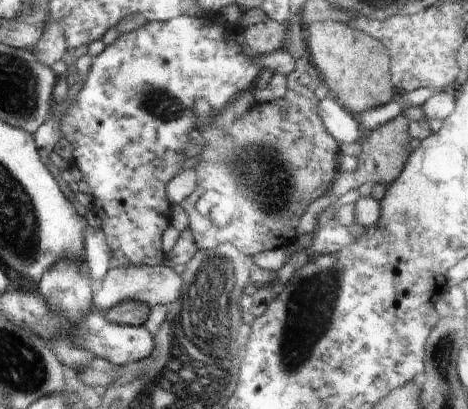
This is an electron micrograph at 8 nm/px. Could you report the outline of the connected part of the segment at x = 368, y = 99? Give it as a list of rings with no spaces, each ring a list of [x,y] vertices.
[[[336,21],[313,22],[306,27],[305,45],[307,57],[313,55],[313,63],[323,73],[331,91],[341,105],[359,103],[359,109],[383,105],[393,99],[393,85],[389,79],[389,55],[385,47],[371,39],[367,33],[356,30],[349,23]]]

